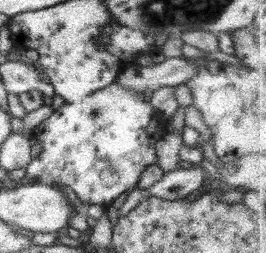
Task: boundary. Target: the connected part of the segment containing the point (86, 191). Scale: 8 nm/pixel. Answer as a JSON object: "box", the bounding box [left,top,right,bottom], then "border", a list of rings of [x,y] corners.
{"box":[25,84,167,207],"border":[[[109,84],[80,101],[65,102],[32,130],[32,137],[41,144],[42,153],[26,166],[25,181],[39,183],[43,176],[47,176],[56,186],[71,188],[86,206],[99,204],[111,207],[123,192],[137,188],[141,173],[157,162],[155,143],[166,134],[166,126],[167,118],[145,101],[142,92],[121,88],[119,84]]]}

